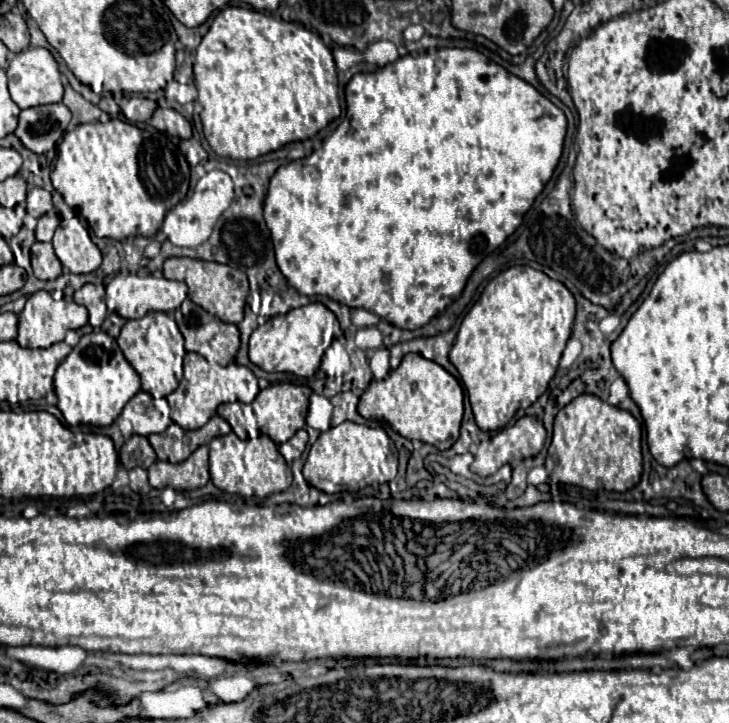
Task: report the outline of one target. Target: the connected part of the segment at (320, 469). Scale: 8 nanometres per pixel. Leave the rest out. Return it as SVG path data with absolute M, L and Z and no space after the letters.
M344 422L322 432L312 444L306 464L304 478L314 488L336 494L336 492L356 492L372 482L390 482L398 470L398 450L382 428L368 428L356 422Z

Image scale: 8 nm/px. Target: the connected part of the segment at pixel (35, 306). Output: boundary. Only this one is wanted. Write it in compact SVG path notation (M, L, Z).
M46 290L32 294L26 300L26 306L18 318L18 338L16 342L22 348L48 348L60 340L64 340L68 330L78 330L88 324L88 310L76 302L54 300Z

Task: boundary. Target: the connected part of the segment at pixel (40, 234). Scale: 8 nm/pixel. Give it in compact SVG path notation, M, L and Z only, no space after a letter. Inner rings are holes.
M48 212L42 218L38 218L38 226L36 226L36 240L38 242L52 242L54 230L58 228L58 214L56 212Z

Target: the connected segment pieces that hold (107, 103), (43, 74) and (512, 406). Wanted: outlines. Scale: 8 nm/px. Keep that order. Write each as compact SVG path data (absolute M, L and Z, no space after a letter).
M110 95L103 96L98 106L101 110L107 112L111 118L117 118L120 116L120 108L114 98Z
M26 48L16 54L16 58L8 64L8 90L12 100L20 108L32 108L40 104L52 104L62 102L64 86L62 86L62 74L58 70L58 62L46 48Z
M512 266L488 282L480 300L464 316L456 342L450 350L450 362L456 366L466 386L476 424L484 432L504 428L516 410L528 408L546 392L572 334L574 314L576 304L570 290L562 282L552 280L544 272L530 266Z

